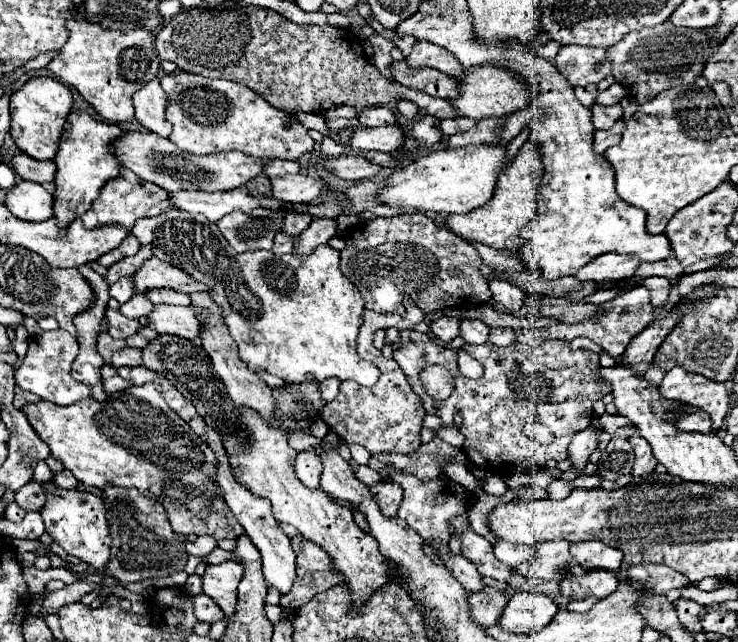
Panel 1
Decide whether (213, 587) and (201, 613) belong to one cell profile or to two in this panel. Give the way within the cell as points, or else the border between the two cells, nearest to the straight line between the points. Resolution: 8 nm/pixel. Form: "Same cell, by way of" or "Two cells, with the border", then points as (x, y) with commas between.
Two cells, with the border (202, 592), (208, 595), (208, 597), (214, 599), (214, 601), (220, 606), (220, 609), (224, 611), (225, 615)

